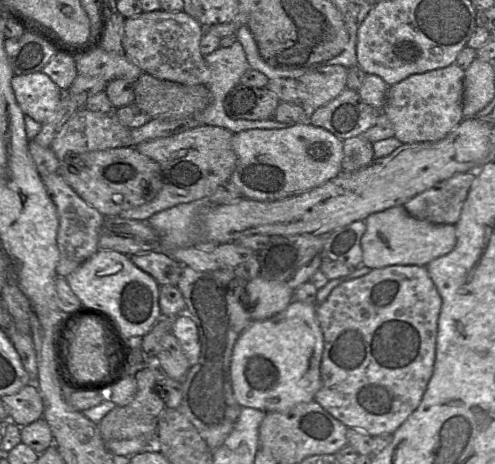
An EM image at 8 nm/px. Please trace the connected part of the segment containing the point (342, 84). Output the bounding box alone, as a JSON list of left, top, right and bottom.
[296,65,347,116]

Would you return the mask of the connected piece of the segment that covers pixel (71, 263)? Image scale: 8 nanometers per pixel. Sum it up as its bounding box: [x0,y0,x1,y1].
[41,172,105,278]

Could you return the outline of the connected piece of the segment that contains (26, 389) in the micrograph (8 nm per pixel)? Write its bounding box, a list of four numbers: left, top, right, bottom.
[1,384,43,427]

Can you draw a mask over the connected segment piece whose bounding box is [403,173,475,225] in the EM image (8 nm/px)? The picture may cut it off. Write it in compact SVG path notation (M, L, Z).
M459 173L408 200L404 209L414 218L455 225L475 179L475 173Z

